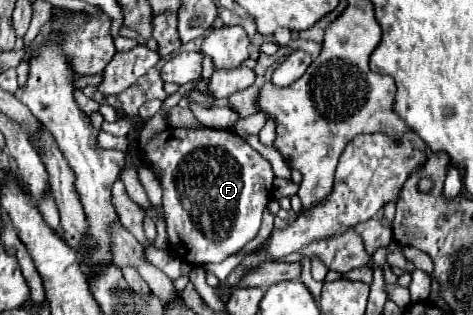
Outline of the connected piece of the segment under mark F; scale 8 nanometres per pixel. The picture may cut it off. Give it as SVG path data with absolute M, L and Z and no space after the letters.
M168 127L142 149L146 167L160 173L170 247L192 265L220 263L250 243L272 199L270 163L234 131Z

